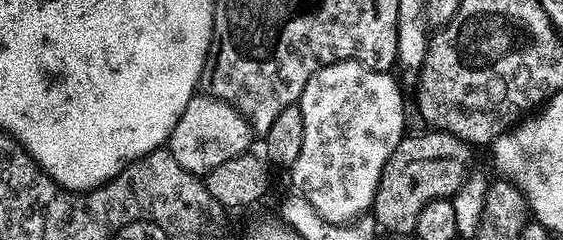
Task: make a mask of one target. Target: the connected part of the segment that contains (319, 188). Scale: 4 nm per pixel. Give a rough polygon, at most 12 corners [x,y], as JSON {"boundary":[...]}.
{"boundary":[[345,59],[299,100],[291,164],[329,223],[364,216],[407,131],[389,71]]}

